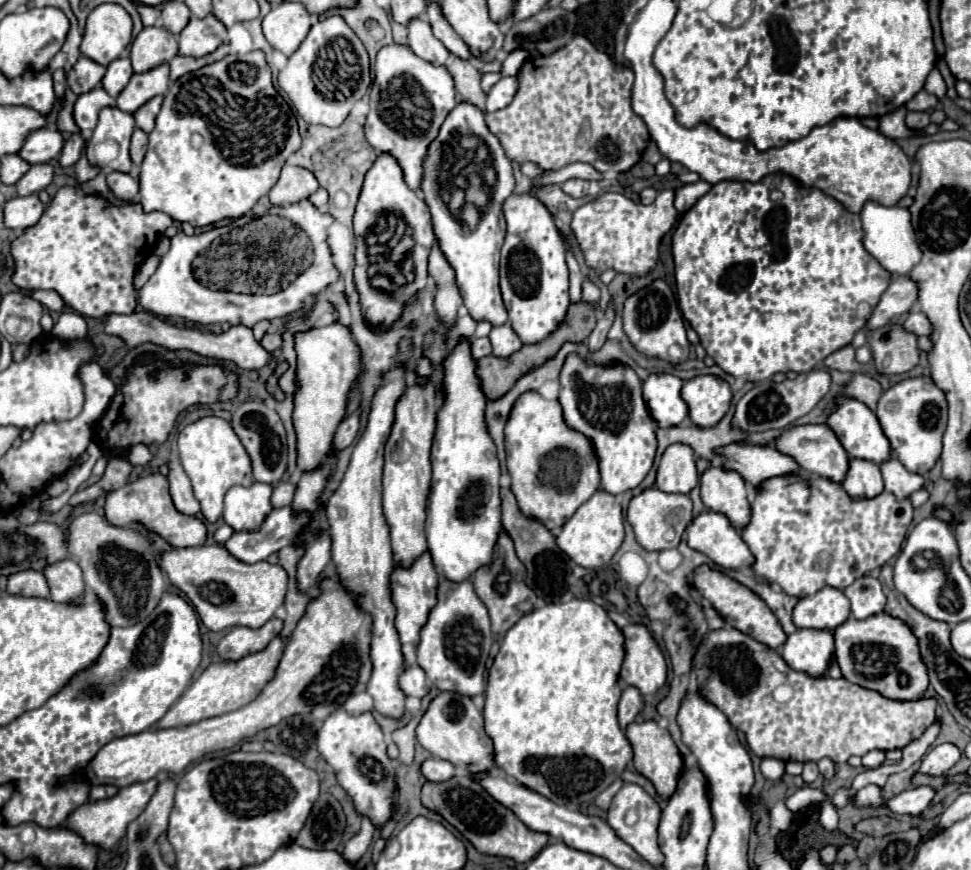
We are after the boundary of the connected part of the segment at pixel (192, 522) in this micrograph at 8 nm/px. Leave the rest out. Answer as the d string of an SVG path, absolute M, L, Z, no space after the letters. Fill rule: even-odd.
M145 475L139 477L115 491L109 491L105 497L105 517L109 523L125 527L129 523L143 523L149 531L155 531L161 535L171 547L183 549L183 547L197 547L205 545L207 541L207 527L203 521L197 521L191 515L183 515L175 509L171 495L167 491L167 479L163 475Z

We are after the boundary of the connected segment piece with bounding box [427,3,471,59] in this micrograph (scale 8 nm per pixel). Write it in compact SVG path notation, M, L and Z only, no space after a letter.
M429 3L429 5L427 5L427 19L429 19L431 27L433 27L435 37L437 37L453 55L463 57L463 59L469 59L469 57L471 57L471 53L467 51L467 45L459 39L459 35L455 33L455 29L453 29L453 27L447 23L447 19L443 17L439 3Z

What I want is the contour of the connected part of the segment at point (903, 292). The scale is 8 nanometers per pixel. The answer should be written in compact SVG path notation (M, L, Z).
M897 277L881 295L881 301L873 309L865 329L875 331L879 327L885 327L891 319L911 311L913 303L915 303L915 283L911 283L907 277Z

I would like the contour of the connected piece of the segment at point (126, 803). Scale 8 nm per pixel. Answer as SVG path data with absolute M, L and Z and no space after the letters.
M157 779L121 787L113 799L105 799L99 803L85 803L85 805L77 807L69 815L67 827L71 827L71 831L79 831L79 835L83 835L83 839L87 839L87 843L99 843L99 847L103 847L103 849L113 849L113 847L117 847L119 839L125 835L127 825L143 813L149 799L157 791L157 787L159 787Z

